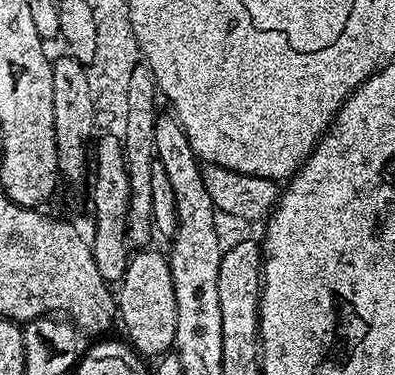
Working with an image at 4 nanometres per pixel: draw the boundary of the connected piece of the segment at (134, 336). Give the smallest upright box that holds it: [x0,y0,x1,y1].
[116,249,177,357]

